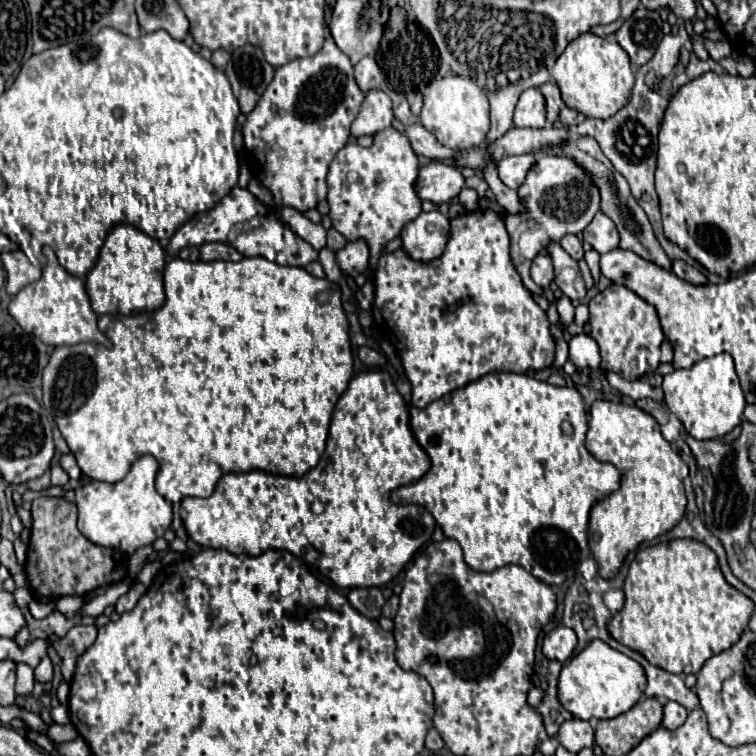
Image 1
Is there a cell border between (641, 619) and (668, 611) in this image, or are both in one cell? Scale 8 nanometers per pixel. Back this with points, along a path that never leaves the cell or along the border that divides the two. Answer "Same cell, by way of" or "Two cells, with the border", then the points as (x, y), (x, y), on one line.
Same cell, by way of (654, 615)

